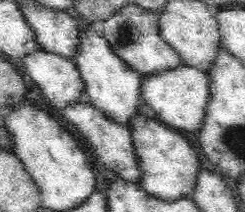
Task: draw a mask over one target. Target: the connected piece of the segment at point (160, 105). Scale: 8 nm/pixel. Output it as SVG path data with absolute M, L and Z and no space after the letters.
M181 64L167 71L140 75L138 91L140 91L140 99L144 104L153 109L156 119L169 128L194 133L200 126L200 119L208 98L207 84L206 72Z

